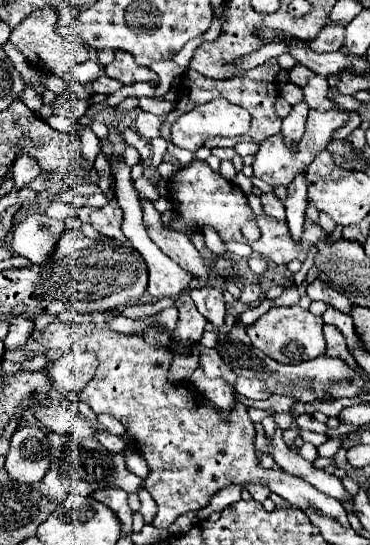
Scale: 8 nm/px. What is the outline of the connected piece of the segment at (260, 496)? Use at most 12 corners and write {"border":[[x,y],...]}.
{"border":[[261,483],[245,487],[255,501],[263,503],[269,497],[269,487]]}

